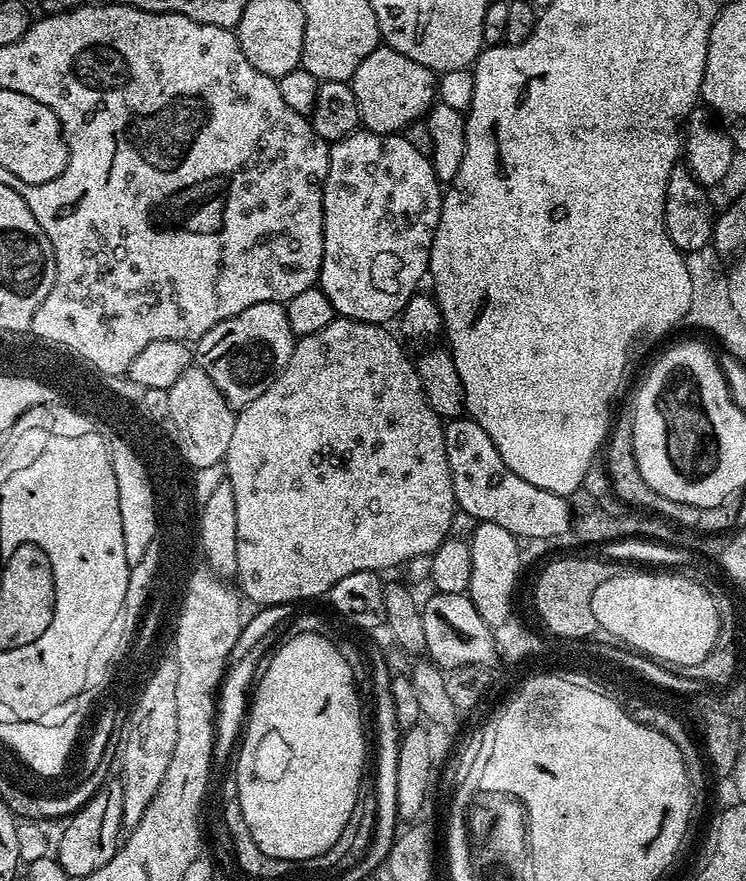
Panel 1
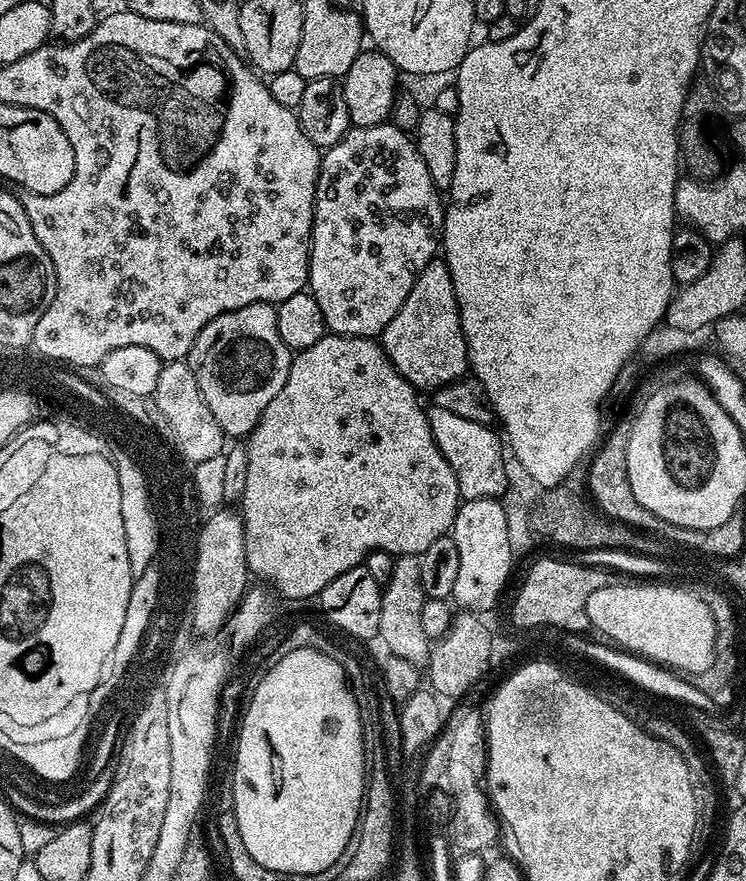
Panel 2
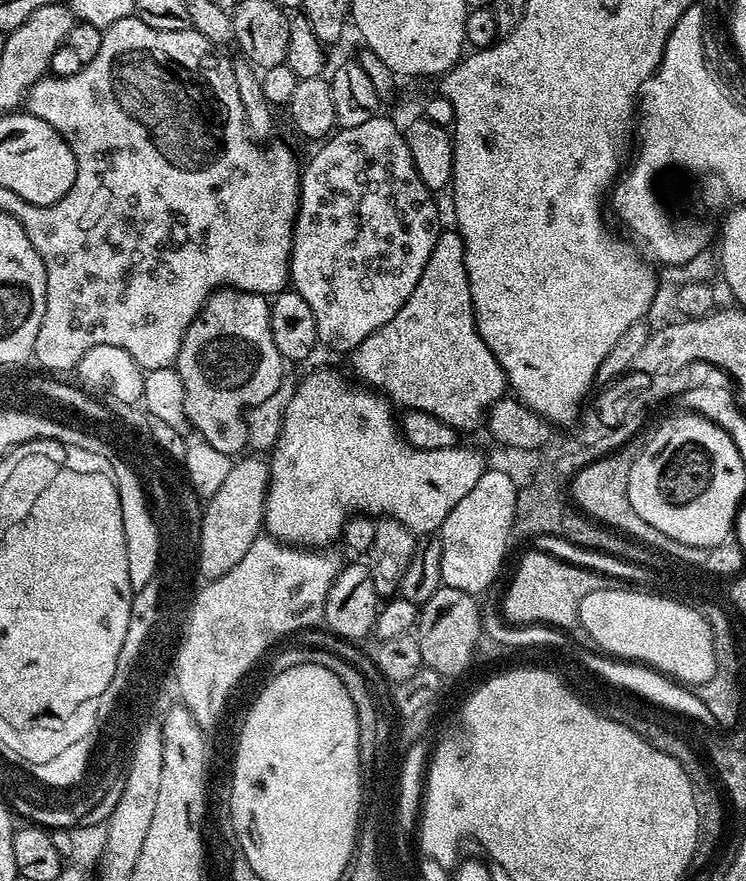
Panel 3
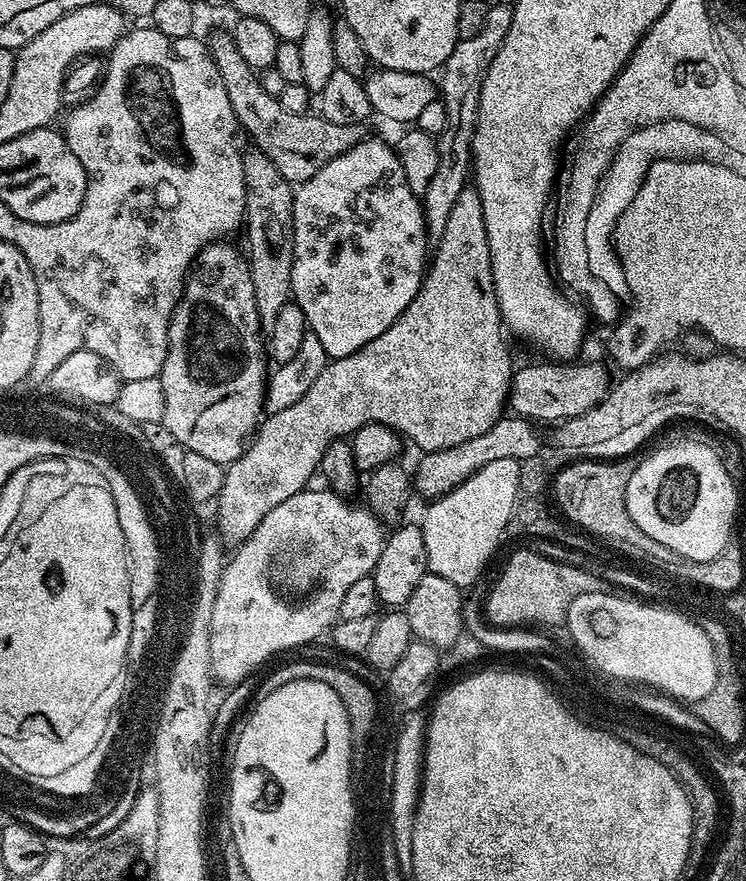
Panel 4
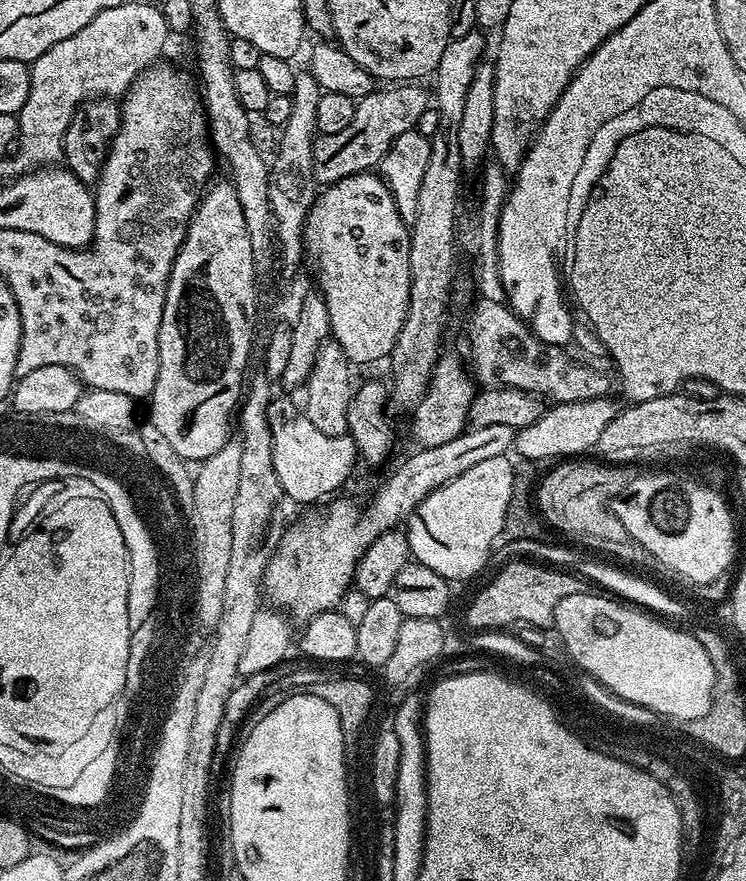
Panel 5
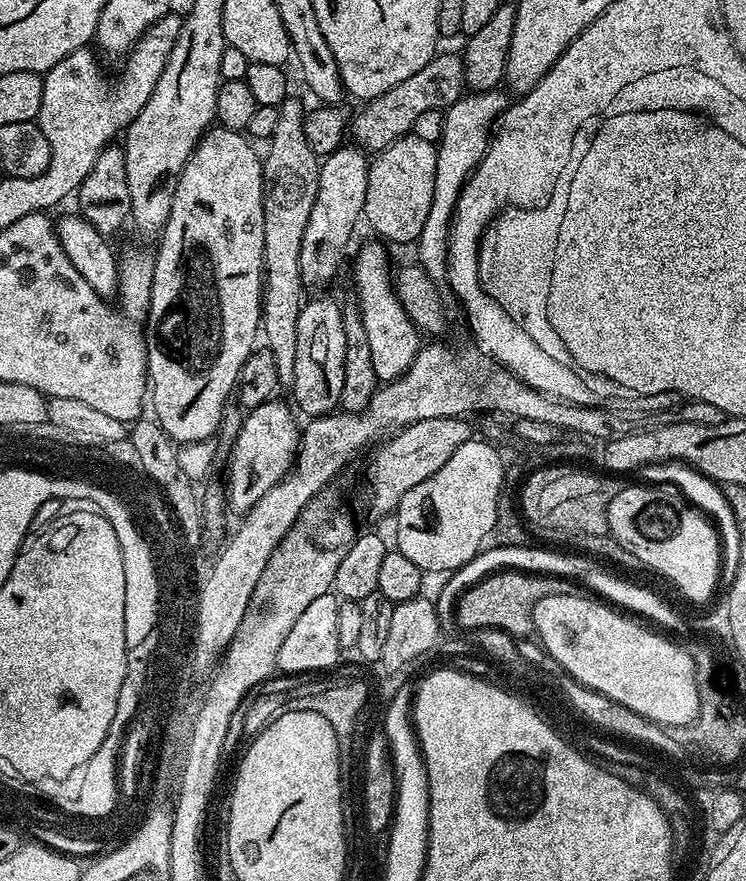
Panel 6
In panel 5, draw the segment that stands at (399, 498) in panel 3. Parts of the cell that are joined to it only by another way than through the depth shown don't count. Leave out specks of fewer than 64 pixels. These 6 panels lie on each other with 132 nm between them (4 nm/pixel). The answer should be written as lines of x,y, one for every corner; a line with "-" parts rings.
601,398
569,404
552,404
541,414
538,422
530,422
530,426
517,431
514,441
514,452
517,452
515,455
521,460
556,462
561,458
580,458
591,453
610,419
606,401
607,399

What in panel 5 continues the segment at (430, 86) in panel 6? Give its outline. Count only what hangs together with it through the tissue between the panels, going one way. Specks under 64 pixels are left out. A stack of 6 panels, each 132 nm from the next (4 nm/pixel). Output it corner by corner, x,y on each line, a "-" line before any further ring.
400,82
388,86
385,92
374,90
369,96
359,97
354,114
354,122
346,126
338,134
317,135
312,145
314,156
314,178
317,185
327,186
346,178
350,174
358,174
375,169
382,162
386,150
394,146
402,134
415,129
418,118
430,106
430,92
416,82

